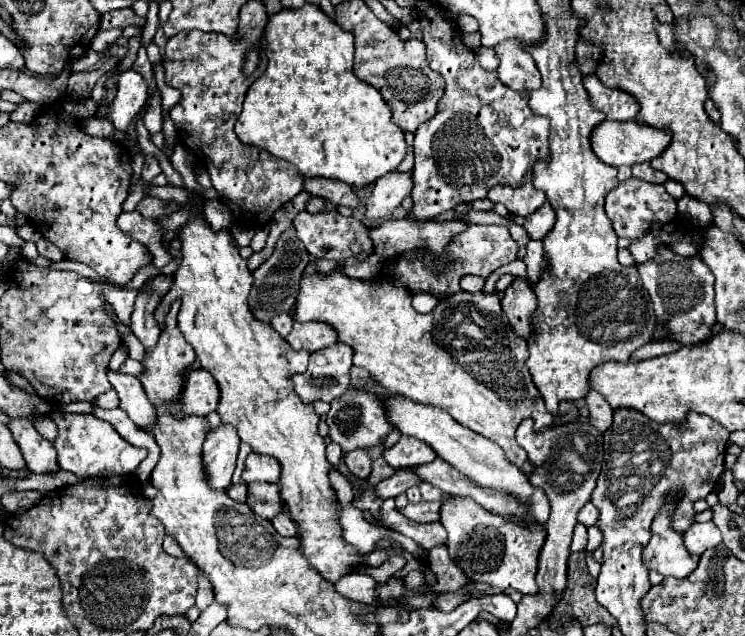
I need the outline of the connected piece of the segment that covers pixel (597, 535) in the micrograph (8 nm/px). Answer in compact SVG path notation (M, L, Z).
M590 526L587 528L588 531L588 543L585 550L593 552L597 547L601 545L602 533L596 526Z

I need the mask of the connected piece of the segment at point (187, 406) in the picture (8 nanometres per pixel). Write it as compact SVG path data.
M198 368L186 374L186 388L182 392L182 398L170 406L170 412L176 418L188 414L206 416L216 410L218 402L220 402L220 388L214 376L210 376L208 370Z

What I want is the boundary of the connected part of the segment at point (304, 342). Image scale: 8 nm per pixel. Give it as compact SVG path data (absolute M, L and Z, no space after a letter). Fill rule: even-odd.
M294 322L292 332L286 336L286 342L294 350L306 348L310 352L316 352L320 348L336 344L338 336L336 336L336 330L324 322L306 322L306 324Z

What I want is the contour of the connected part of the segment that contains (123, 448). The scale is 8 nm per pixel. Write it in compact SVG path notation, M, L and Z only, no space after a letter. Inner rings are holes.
M50 412L48 418L56 424L58 436L54 448L58 452L58 464L62 470L76 474L78 478L108 478L108 476L128 476L146 458L144 448L128 444L112 424L98 420L92 414L60 414Z

